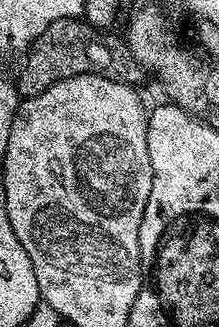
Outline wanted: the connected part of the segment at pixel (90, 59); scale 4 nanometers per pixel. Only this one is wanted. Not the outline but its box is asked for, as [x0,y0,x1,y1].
[16,17,110,99]

